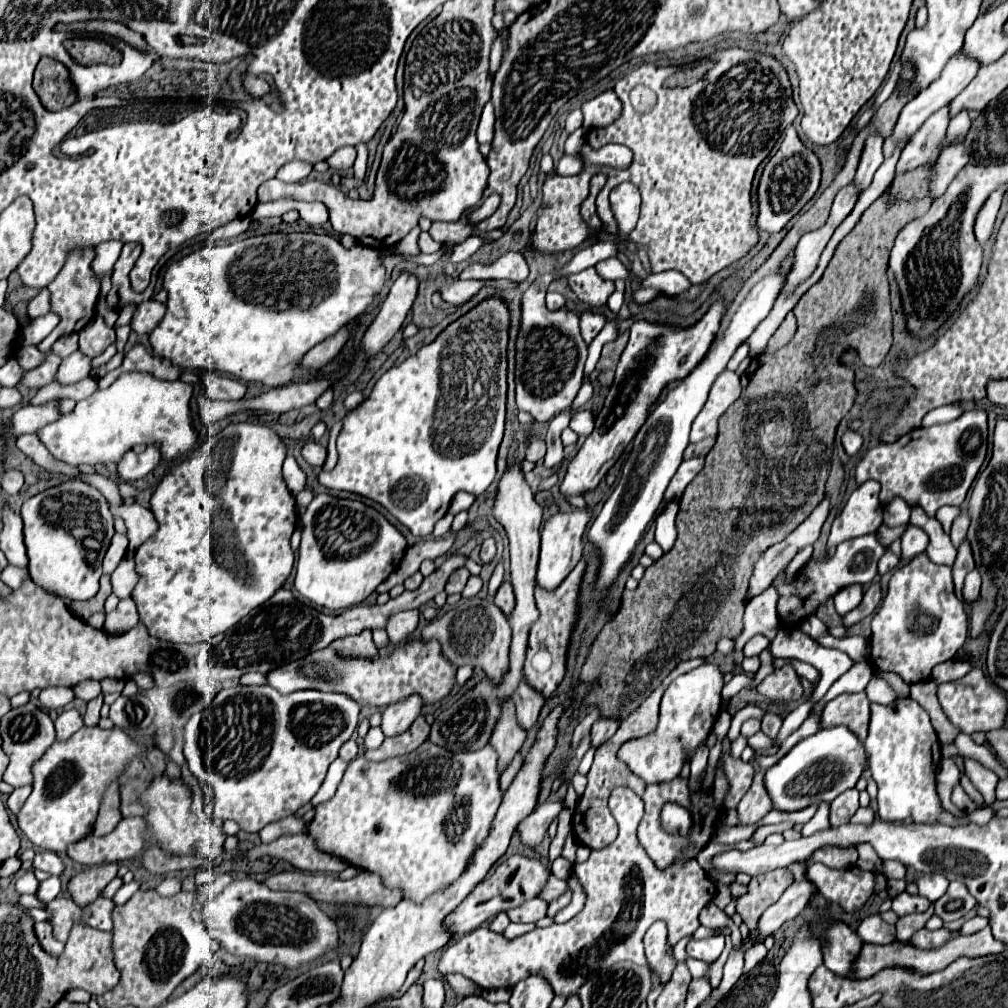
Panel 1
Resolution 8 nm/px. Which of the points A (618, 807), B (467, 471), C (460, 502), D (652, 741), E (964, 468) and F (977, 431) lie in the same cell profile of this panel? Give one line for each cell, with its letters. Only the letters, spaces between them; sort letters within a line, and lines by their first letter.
A
B
C
D
E F

